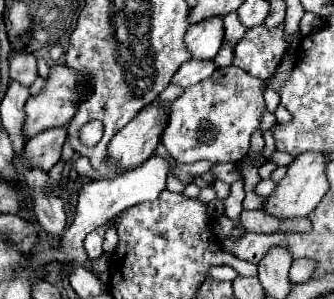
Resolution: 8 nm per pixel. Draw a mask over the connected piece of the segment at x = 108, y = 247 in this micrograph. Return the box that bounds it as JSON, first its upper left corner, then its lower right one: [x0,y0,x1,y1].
[103,227,118,254]

